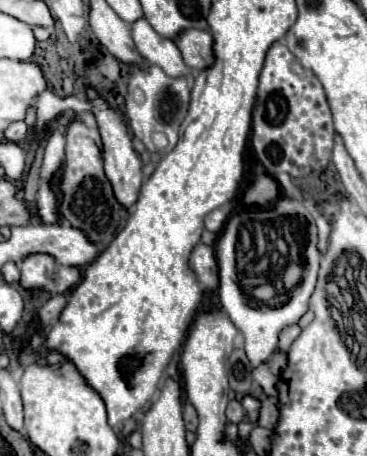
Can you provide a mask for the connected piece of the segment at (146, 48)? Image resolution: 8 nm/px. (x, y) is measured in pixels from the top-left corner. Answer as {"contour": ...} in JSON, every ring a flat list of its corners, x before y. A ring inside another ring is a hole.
{"contour":[[138,18,134,24,130,24,130,32,134,46,148,64,160,66,168,76,190,74,190,68,184,64,176,44,170,38,164,38,158,32,154,32,144,18]]}

